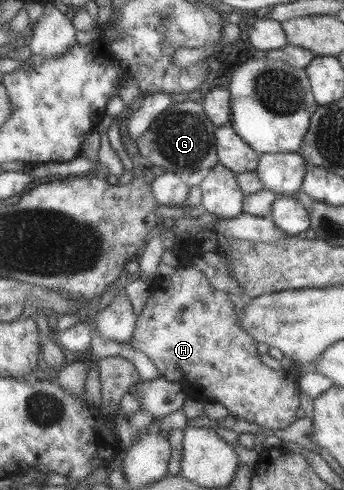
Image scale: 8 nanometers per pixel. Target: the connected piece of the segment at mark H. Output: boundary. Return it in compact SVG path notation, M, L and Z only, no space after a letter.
M182 238L181 250L177 251L182 258L175 267L176 271L170 276L157 276L151 281L148 301L137 316L135 329L127 344L145 354L154 363L160 377L177 382L188 399L199 403L214 400L224 406L230 415L243 418L247 423L272 429L274 432L284 430L294 422L299 408L297 381L288 370L274 370L262 364L261 356L255 349L256 342L240 330L227 294L210 286L205 276L194 268L193 258L198 251L197 239Z

